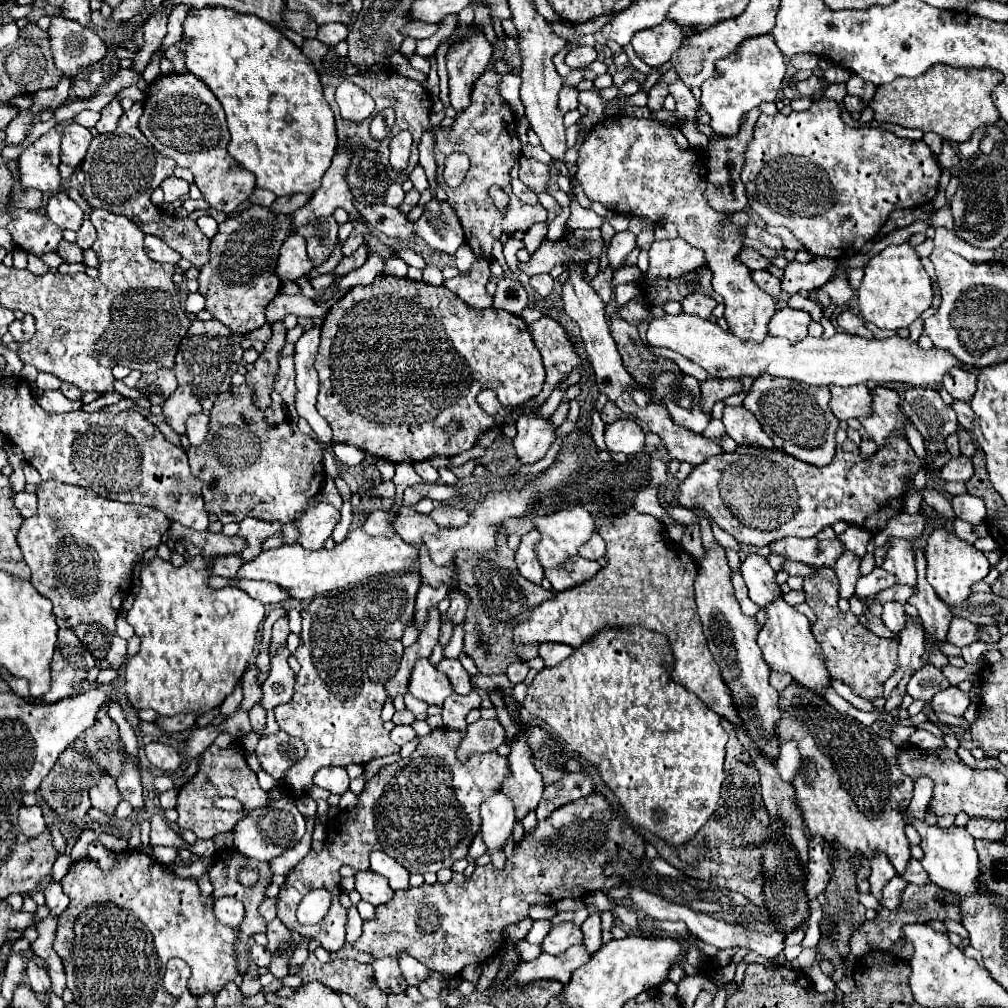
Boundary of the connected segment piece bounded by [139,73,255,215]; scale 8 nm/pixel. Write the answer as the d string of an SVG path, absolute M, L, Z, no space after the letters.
M169 73L157 77L149 97L145 99L145 113L139 119L139 129L155 149L195 175L195 185L213 209L229 215L251 197L255 175L235 163L227 153L229 129L225 111L217 97L201 79L195 79L195 75Z

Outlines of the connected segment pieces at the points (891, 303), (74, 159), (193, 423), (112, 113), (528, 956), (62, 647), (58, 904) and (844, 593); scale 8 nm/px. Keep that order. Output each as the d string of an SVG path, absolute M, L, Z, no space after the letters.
M911 243L889 245L881 253L869 259L859 295L859 313L865 321L877 325L879 329L901 329L909 327L925 309L931 307L931 279L921 265L919 255Z
M73 123L65 133L63 133L63 139L61 139L61 163L69 165L69 167L79 167L79 163L83 161L85 153L87 153L87 147L91 143L93 135L89 129Z
M197 413L191 415L191 419L187 419L187 437L191 445L203 445L207 441L207 433L209 433L209 417L205 413Z
M113 99L113 101L101 111L101 119L99 119L99 123L95 125L97 131L99 131L99 133L111 133L111 131L115 129L115 125L117 125L117 121L119 121L121 115L123 115L123 107L121 107L121 103L119 103L117 99Z
M525 939L519 941L519 943L515 943L515 949L517 949L517 955L521 957L521 961L531 961L531 959L535 959L535 957L541 955L541 947L531 945Z
M59 629L51 663L51 689L43 695L45 703L55 703L81 693L85 673L95 667L93 655L81 645L71 629Z
M49 881L43 893L45 893L45 903L51 909L51 915L57 915L59 917L65 911L65 907L69 905L69 897L63 893L61 883Z
M847 550L838 558L833 571L839 581L839 597L849 599L855 593L853 587L859 579L859 559Z

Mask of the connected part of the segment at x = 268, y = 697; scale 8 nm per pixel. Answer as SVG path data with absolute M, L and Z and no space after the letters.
M283 643L283 647L275 647L275 655L271 657L271 675L263 683L263 699L259 705L265 711L275 709L281 703L287 703L293 695L293 671L287 663L289 659L289 649Z

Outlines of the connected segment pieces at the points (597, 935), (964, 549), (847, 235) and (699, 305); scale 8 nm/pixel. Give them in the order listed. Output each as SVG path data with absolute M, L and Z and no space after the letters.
M593 911L587 921L581 925L581 933L583 933L583 945L589 953L595 953L603 943L601 943L601 919L599 913Z
M935 529L931 533L931 537L927 539L925 557L927 557L927 581L935 589L937 597L949 607L959 607L971 595L971 585L985 579L991 569L987 557L981 551L977 551L973 545L959 539L957 535L947 533L945 529Z
M831 99L813 101L809 111L773 117L759 115L753 141L745 153L741 181L747 189L749 207L767 223L787 227L813 255L843 261L873 239L893 209L921 207L937 193L941 169L937 157L923 141L901 139L881 127L849 127L841 119L839 105Z
M699 293L689 295L681 305L683 305L683 311L685 313L697 315L697 317L703 317L703 319L709 319L711 313L713 313L713 309L717 307L715 299L707 297L707 295L699 295Z

